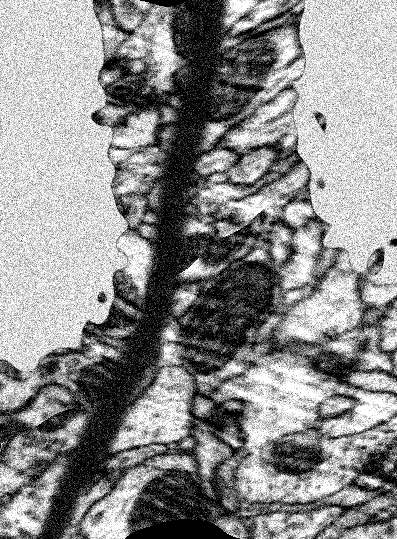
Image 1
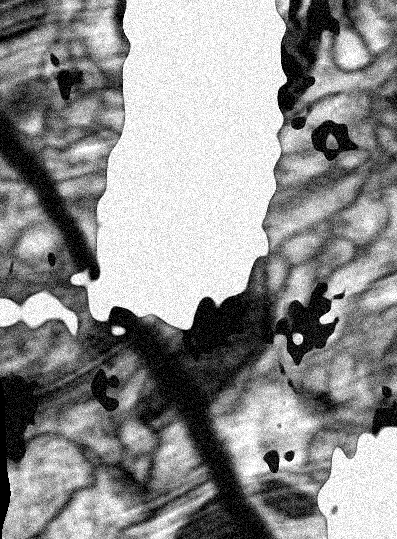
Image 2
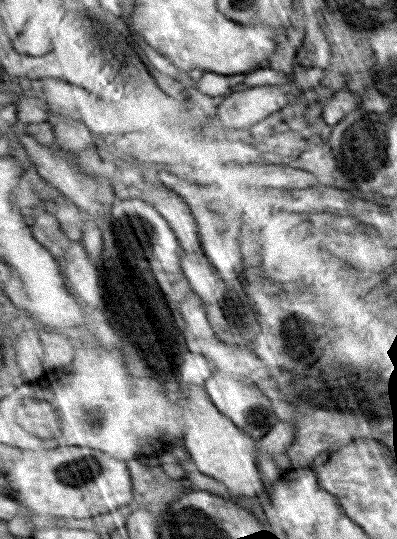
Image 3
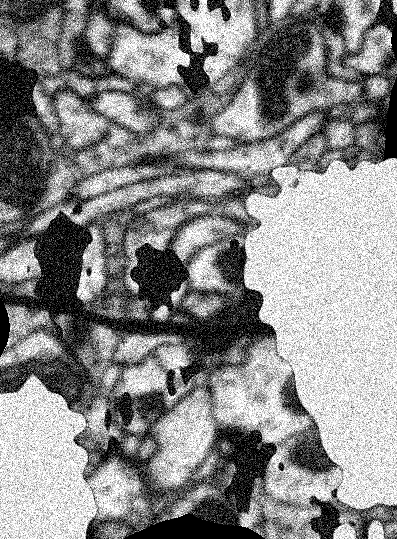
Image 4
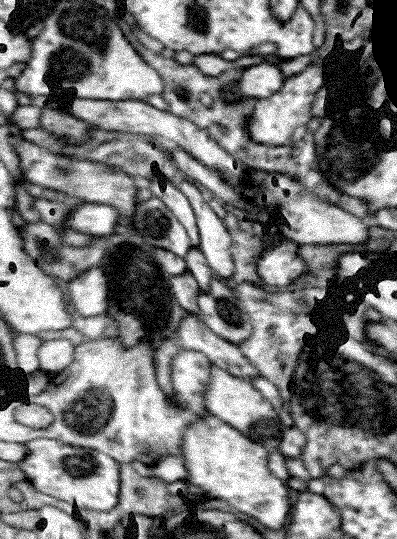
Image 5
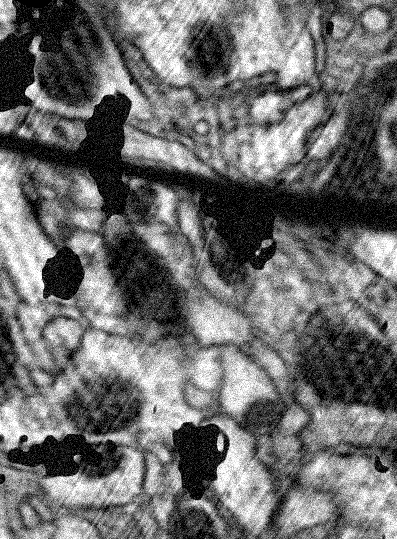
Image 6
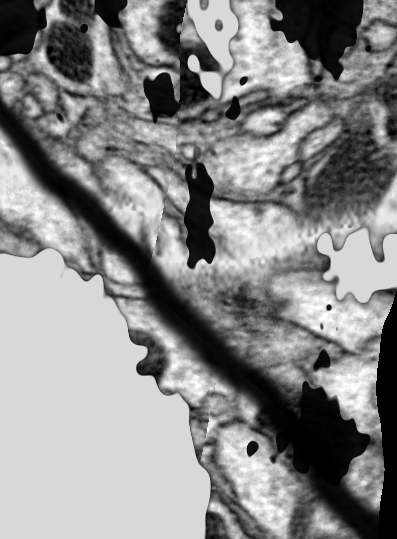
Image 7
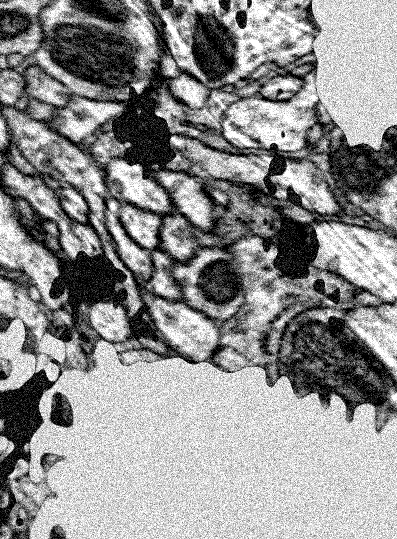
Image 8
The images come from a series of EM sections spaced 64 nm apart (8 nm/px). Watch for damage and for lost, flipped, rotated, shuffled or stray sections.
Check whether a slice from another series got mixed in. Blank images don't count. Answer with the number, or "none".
none

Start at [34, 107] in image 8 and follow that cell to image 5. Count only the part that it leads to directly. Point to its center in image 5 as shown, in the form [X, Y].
[26, 117]

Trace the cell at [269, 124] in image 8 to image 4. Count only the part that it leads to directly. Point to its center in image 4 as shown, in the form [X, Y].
[84, 129]

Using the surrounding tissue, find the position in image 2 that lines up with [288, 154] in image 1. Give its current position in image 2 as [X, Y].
[335, 170]

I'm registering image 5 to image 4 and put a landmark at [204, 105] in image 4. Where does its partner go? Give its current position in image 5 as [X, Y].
[174, 68]

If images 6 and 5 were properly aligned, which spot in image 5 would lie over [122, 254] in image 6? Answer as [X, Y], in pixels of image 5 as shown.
[126, 260]

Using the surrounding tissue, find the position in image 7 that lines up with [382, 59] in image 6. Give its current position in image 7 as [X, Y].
[386, 71]

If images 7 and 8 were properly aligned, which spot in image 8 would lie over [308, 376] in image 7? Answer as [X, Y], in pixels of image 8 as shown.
[352, 324]

